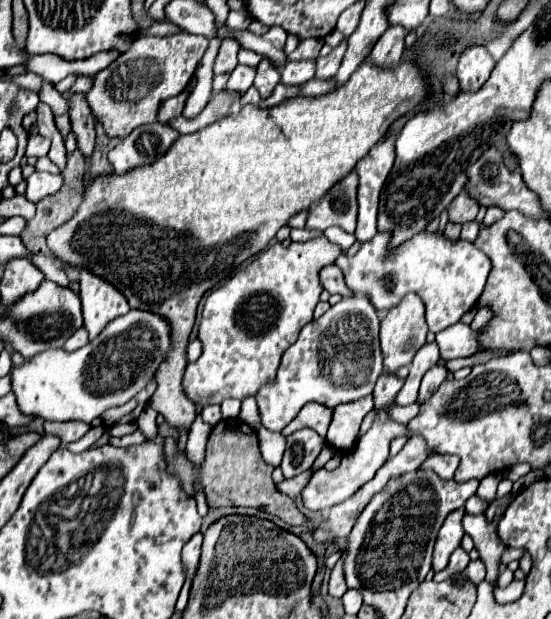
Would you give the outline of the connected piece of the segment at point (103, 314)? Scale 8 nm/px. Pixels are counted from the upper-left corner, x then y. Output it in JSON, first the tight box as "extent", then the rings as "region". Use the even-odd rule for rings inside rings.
{"extent":[80,268,130,340],"region":[[[80,268],[80,298],[84,312],[84,326],[90,334],[90,340],[100,334],[108,320],[122,316],[130,310],[124,294],[118,292],[110,282],[96,276],[88,268]]]}

